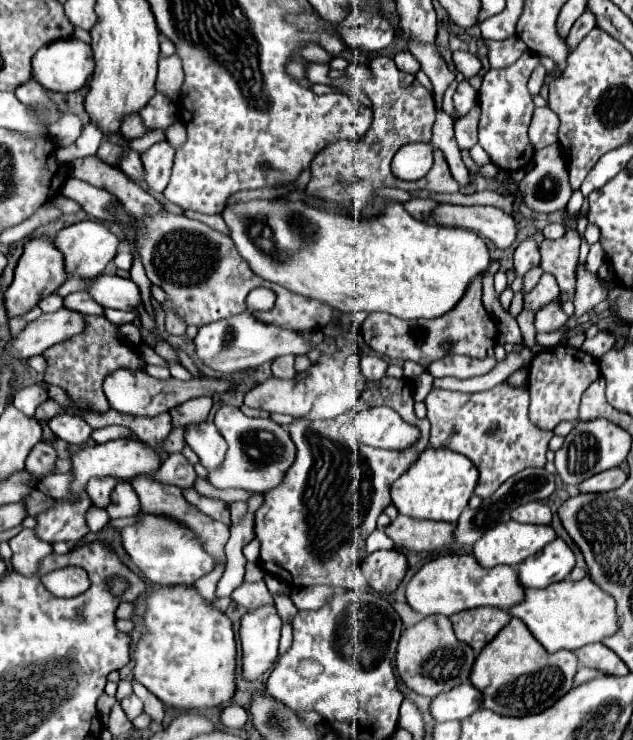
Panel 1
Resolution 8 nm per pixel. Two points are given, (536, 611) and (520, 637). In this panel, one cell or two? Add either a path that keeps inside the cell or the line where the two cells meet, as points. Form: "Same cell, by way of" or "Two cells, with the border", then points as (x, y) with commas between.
Two cells, with the border (512, 617), (521, 619), (522, 623), (529, 627), (531, 634), (535, 636), (538, 643), (541, 643), (541, 646), (547, 652), (555, 653), (559, 650)

